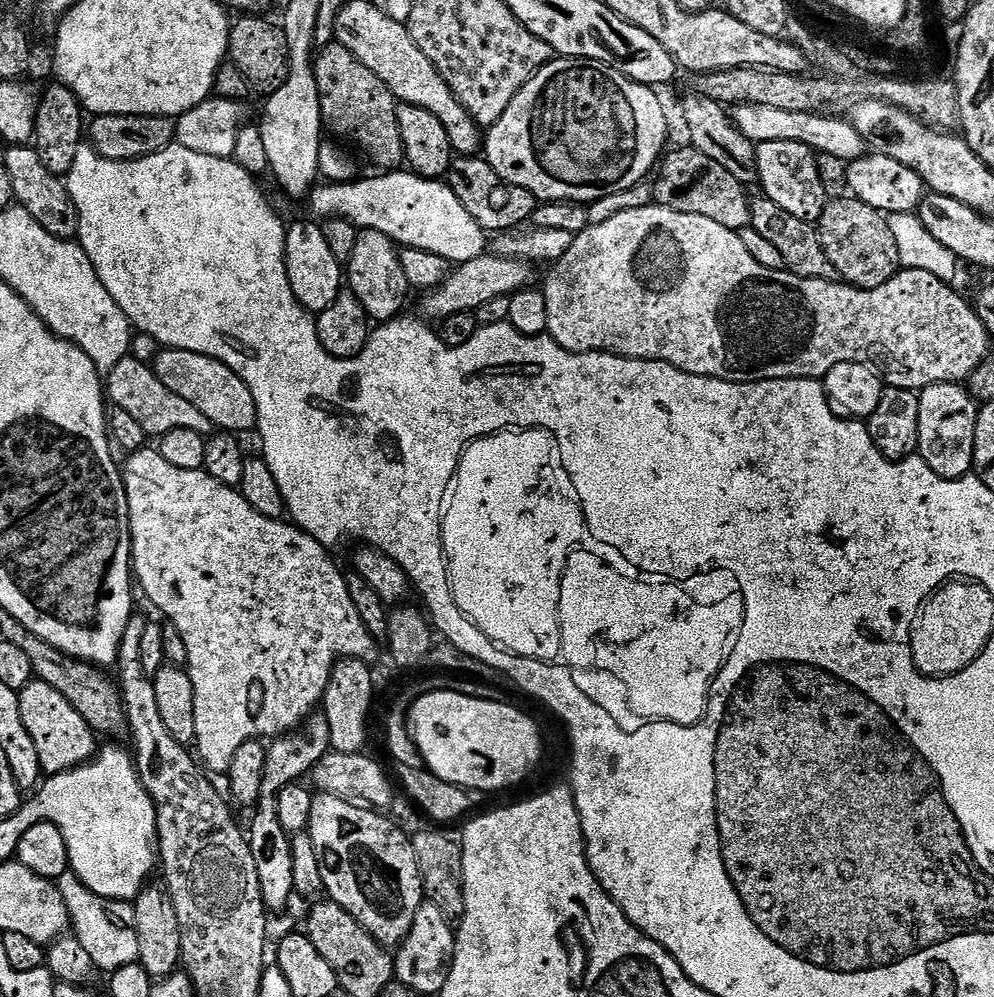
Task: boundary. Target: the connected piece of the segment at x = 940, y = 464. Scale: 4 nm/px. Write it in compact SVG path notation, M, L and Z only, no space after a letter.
M931 384L928 388L919 389L920 405L918 406L918 442L916 443L920 459L944 480L961 480L973 471L975 422L978 411L977 401L973 400L967 387L958 384Z

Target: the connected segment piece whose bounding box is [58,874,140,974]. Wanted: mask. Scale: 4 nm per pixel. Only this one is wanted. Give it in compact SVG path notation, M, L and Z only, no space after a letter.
M75 875L60 877L58 887L68 907L68 919L76 940L82 942L86 954L90 954L93 965L105 974L117 972L122 966L130 966L139 961L138 930L136 929L136 910L127 900L102 898L85 888Z

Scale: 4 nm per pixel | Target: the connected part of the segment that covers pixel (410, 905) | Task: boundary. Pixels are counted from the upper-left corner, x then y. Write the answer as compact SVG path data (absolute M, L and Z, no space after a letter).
M316 794L312 798L306 834L312 839L324 883L323 891L328 892L327 899L349 912L380 945L396 946L407 936L414 922L414 914L425 903L426 897L409 833L404 833L398 825L391 824L384 816L386 815L368 806L361 806L351 799Z

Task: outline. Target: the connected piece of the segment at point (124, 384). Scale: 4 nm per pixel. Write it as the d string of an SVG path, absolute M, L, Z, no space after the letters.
M129 354L120 359L114 367L106 374L106 396L115 407L121 408L130 414L138 425L142 426L142 430L149 437L159 438L166 435L172 430L192 430L201 434L209 431L210 425L205 416L203 416L197 408L190 406L190 402L186 402L186 398L178 398L178 394L174 394L170 390L166 390L166 386L162 386L162 382L156 377L155 371L151 367L148 368L140 360L135 360L135 355Z

